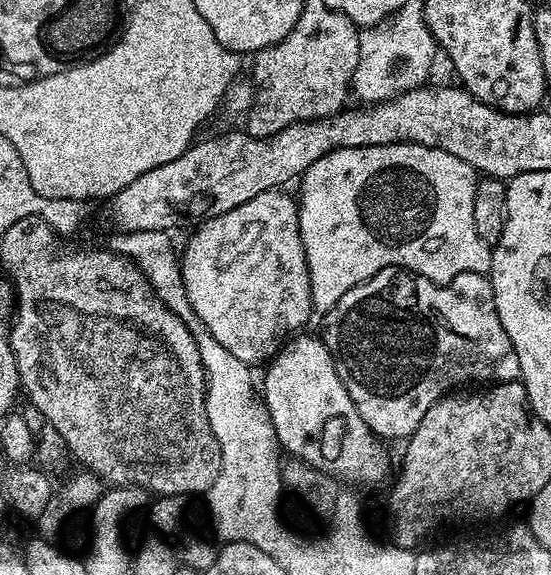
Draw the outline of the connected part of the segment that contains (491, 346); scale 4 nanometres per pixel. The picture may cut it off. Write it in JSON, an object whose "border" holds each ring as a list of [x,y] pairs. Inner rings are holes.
{"border":[[[385,268],[372,278],[352,286],[352,290],[348,290],[348,294],[344,294],[344,298],[340,298],[340,302],[336,302],[336,306],[332,306],[332,310],[325,313],[324,320],[326,320],[326,325],[323,326],[322,332],[320,331],[320,338],[326,343],[327,350],[330,351],[330,357],[336,366],[336,374],[340,378],[340,382],[344,382],[360,418],[364,418],[364,422],[368,422],[371,430],[386,442],[391,442],[390,440],[402,442],[410,437],[416,430],[416,426],[420,426],[424,414],[428,414],[428,410],[432,410],[432,406],[443,396],[451,390],[457,389],[454,388],[457,384],[466,384],[469,380],[514,382],[522,374],[520,358],[516,358],[512,338],[508,338],[508,330],[504,330],[504,322],[500,322],[500,314],[496,310],[496,298],[490,285],[490,277],[481,272],[460,274],[455,280],[449,281],[447,286],[445,283],[435,282],[424,278],[420,274],[410,272],[407,268]]]}

